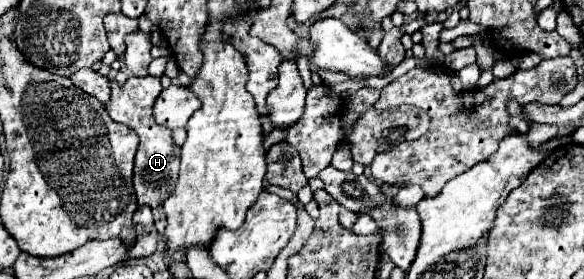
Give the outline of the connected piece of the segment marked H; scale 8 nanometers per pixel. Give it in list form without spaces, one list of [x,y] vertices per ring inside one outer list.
[[[132,76],[122,86],[115,80],[111,80],[111,98],[105,104],[105,110],[113,120],[129,126],[139,136],[135,168],[133,168],[133,186],[137,192],[137,202],[151,206],[155,226],[163,236],[167,226],[167,220],[163,214],[163,198],[167,196],[167,192],[161,186],[175,184],[179,180],[179,146],[173,144],[171,130],[157,126],[157,122],[153,120],[153,104],[155,104],[155,98],[161,94],[161,90],[163,86],[159,78],[153,78],[153,76]]]

